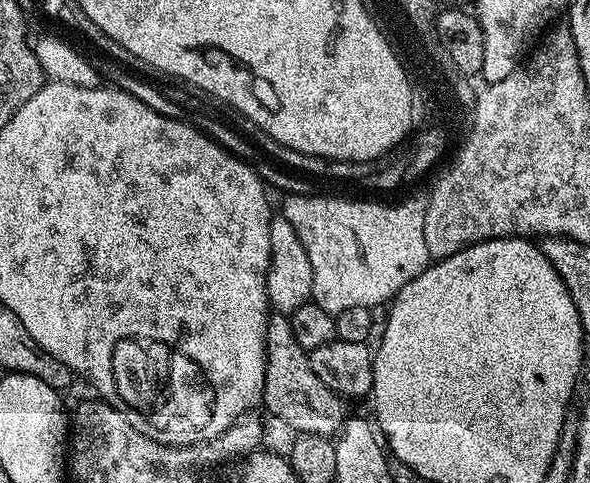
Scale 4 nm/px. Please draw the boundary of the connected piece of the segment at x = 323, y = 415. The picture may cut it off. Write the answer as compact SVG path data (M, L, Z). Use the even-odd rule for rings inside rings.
M272 313L267 320L265 332L267 363L265 364L265 384L262 405L279 422L284 422L291 432L300 434L338 435L343 423L349 417L348 403L340 394L333 393L317 376L311 367L308 351L297 344L293 336L291 319L288 315Z

